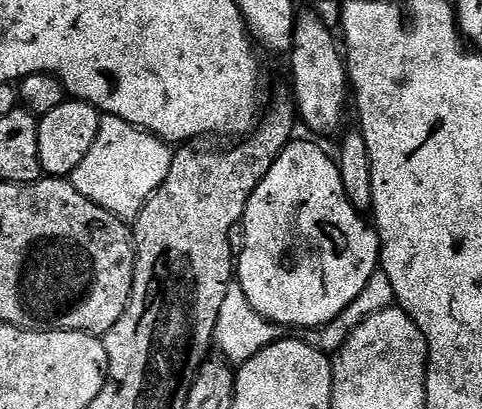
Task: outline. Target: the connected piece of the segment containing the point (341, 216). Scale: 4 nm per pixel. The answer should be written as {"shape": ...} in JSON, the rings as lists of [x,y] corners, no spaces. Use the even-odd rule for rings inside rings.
{"shape":[[[289,141],[274,167],[270,167],[262,183],[258,183],[250,195],[242,222],[246,247],[242,247],[235,262],[234,277],[254,311],[273,321],[277,327],[289,325],[292,329],[316,331],[342,315],[342,311],[362,295],[362,287],[366,287],[377,273],[380,234],[369,222],[367,225],[352,206],[349,190],[342,183],[339,164],[333,158],[331,161],[327,151],[319,149],[315,145],[317,142],[312,141]]]}

